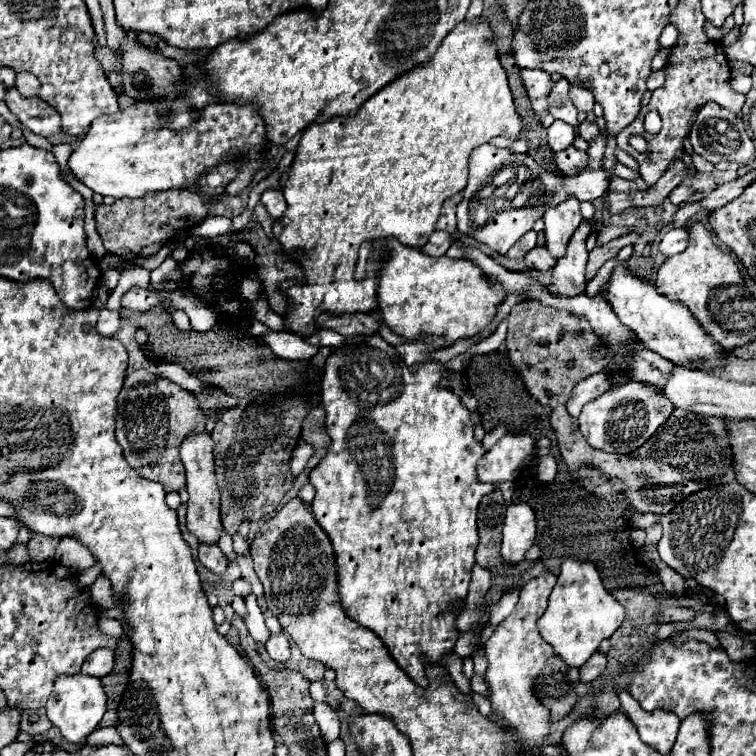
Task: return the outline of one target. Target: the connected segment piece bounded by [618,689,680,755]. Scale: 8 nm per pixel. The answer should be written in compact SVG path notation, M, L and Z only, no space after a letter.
M624 689L618 693L618 697L622 703L622 711L636 725L640 739L650 747L654 747L656 751L660 751L662 755L668 755L678 735L678 727L680 727L678 715L672 715L672 711L664 711L664 709L644 711L636 703L636 699L632 699L632 695Z

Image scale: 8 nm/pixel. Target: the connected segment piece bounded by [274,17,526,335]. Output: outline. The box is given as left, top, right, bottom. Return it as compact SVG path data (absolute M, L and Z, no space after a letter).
M482 17L474 23L464 19L456 25L428 63L390 81L356 115L308 125L300 137L288 183L282 189L288 209L274 223L274 235L284 251L302 249L306 253L300 259L306 283L282 283L282 291L292 299L284 317L286 331L312 335L316 331L314 319L322 311L368 313L376 309L376 277L368 275L366 281L354 279L358 247L364 241L384 241L386 237L396 237L410 247L422 247L434 231L444 199L466 187L470 153L494 137L518 139L524 125L516 111L506 71L498 59L492 27Z

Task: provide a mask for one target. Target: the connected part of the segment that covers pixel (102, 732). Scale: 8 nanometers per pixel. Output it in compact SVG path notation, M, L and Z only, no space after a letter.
M98 727L92 735L88 735L88 745L90 747L102 747L102 745L124 745L124 741L120 739L120 735L116 733L114 727Z

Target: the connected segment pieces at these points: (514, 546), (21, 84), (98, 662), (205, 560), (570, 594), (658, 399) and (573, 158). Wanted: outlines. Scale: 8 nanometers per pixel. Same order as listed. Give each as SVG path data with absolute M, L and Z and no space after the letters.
M526 503L510 505L504 519L504 541L502 541L502 559L506 563L520 563L526 557L526 551L534 545L536 539L536 517Z
M20 73L16 77L16 89L26 95L26 97L36 97L38 91L40 91L40 81L34 77L34 75L28 75L28 73Z
M96 649L84 661L82 673L94 675L94 677L104 677L112 671L112 665L114 665L114 651L112 649Z
M204 543L198 545L198 559L202 561L204 567L208 567L210 571L214 571L216 575L222 575L226 571L226 565L228 565L228 559L226 555L220 551L218 545L212 545L212 547L204 547Z
M564 559L558 581L550 593L548 609L538 619L538 631L568 665L580 667L598 649L600 641L610 637L624 619L624 607L604 589L596 567L588 561Z
M626 381L608 389L604 395L600 395L600 399L586 403L578 423L580 433L594 449L608 453L630 453L646 443L646 439L654 435L654 431L672 415L672 411L672 403L656 387L640 381Z
M568 147L560 153L556 153L556 163L558 163L560 171L570 177L570 175L578 175L588 165L588 155L578 151L576 147Z

